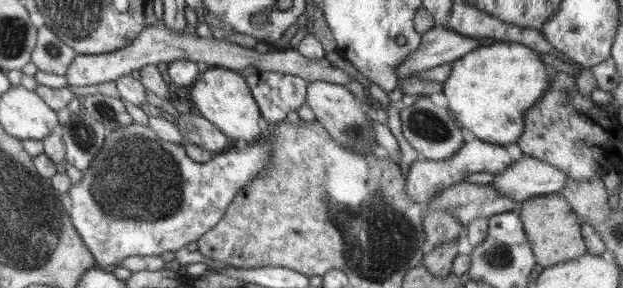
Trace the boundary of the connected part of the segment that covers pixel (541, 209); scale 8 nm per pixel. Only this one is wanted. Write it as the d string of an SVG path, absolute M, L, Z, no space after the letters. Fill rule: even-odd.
M558 193L528 198L522 203L519 214L537 264L549 268L554 264L573 260L587 253L580 229L581 221Z

